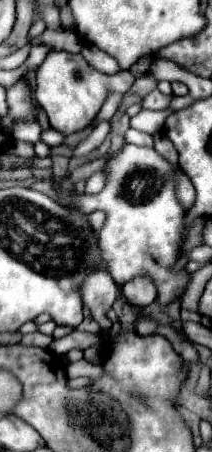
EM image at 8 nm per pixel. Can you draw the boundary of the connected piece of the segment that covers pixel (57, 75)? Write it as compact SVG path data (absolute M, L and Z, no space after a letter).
M51 51L35 73L35 99L45 109L51 127L65 135L71 135L85 129L95 119L107 95L127 93L133 81L135 77L129 71L105 75L93 69L81 55L71 55L67 51Z

